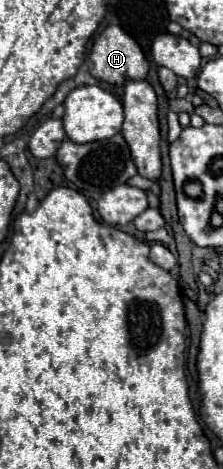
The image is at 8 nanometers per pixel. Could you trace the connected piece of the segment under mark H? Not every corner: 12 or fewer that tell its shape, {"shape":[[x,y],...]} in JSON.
{"shape":[[120,26],[96,36],[88,66],[124,86],[148,74],[140,46]]}

